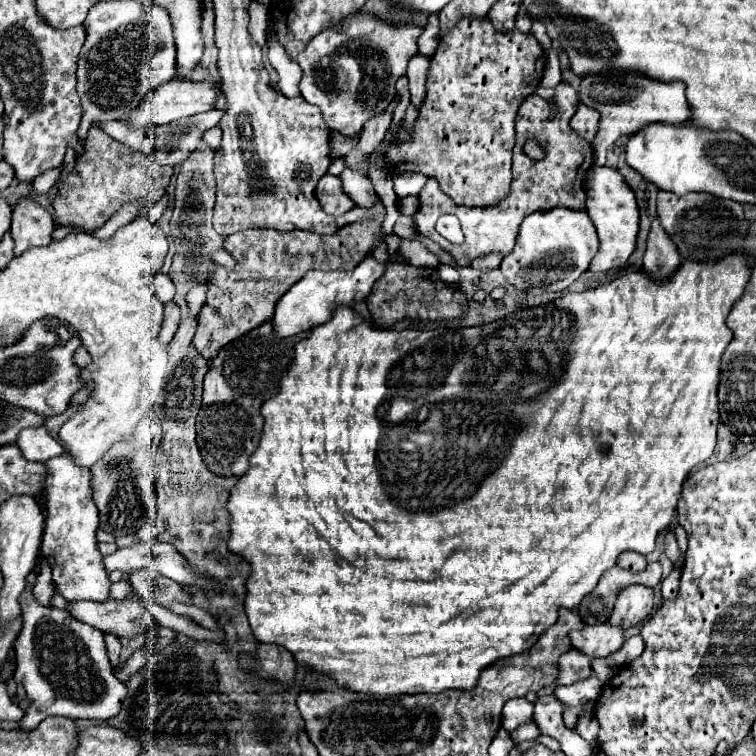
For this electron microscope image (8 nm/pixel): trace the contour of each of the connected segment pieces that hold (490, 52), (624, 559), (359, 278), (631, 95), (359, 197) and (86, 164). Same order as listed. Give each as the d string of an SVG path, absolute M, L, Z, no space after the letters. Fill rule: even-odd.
M461 19L439 43L439 49L431 57L425 83L425 99L419 107L419 115L411 127L403 123L391 125L385 137L385 149L381 161L385 169L395 173L423 173L435 177L443 193L447 193L457 205L483 207L499 203L507 197L511 185L511 149L515 145L515 117L519 105L537 91L543 69L545 51L531 33L495 31L489 19Z
M627 551L621 555L621 567L627 569L627 571L633 571L633 573L639 573L647 567L647 561L643 555L639 553L633 553L633 551Z
M367 257L361 261L353 271L309 271L299 283L295 283L283 299L279 299L275 307L275 317L273 317L273 331L275 337L293 337L297 333L309 331L317 325L323 325L331 319L331 313L339 305L351 307L357 301L363 301L369 293L373 283L383 275L383 263L375 261L373 257Z
M609 71L609 73L595 73L587 75L579 87L581 103L593 107L601 113L601 125L609 131L609 143L593 143L595 149L595 163L605 165L605 151L623 135L635 135L645 125L651 123L667 123L667 125L681 125L689 119L691 111L687 107L685 87L683 83L661 83L659 79L651 79L641 71Z
M345 167L345 171L341 173L341 181L343 181L343 189L347 191L347 195L363 209L371 209L379 197L369 181L369 177L355 173L351 167Z
M91 127L89 129L89 135L87 135L87 143L85 143L85 157L79 159L73 167L73 171L59 183L59 195L53 199L53 211L55 211L55 219L59 225L63 227L81 227L85 229L87 233L93 233L95 229L103 227L107 223L107 219L111 219L111 215L115 211L119 211L127 201L133 201L133 199L141 199L145 197L147 199L147 205L161 199L169 187L169 181L173 177L173 167L165 165L163 169L153 161L153 159L147 159L147 155L139 153L139 151L133 151L129 153L129 147L111 139L107 133L103 133L101 129L97 127Z

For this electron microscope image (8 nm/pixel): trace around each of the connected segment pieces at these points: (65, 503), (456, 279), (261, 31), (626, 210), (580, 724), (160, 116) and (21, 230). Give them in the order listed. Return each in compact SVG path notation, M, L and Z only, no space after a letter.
M59 455L45 461L45 527L41 537L41 553L53 569L55 589L67 601L107 601L109 575L103 567L103 555L97 549L95 531L99 527L99 511L91 497L91 475L87 467L73 465L71 457Z
M441 265L441 267L437 269L437 273L439 273L439 279L441 279L443 283L447 283L447 285L459 285L459 283L461 283L461 277L459 277L457 269L451 267L451 265Z
M251 2L248 13L250 16L249 34L253 40L263 47L266 44L265 30L267 27L268 6Z
M591 167L585 179L585 195L587 195L587 213L593 219L597 233L599 233L599 251L595 259L591 261L593 273L605 273L609 269L621 267L627 263L631 253L637 245L637 233L639 233L639 207L635 193L625 183L623 175L617 169L611 167Z
M583 713L575 725L575 731L585 739L589 741L593 747L597 745L595 739L597 739L597 731L599 731L599 723L597 719L593 717L593 713Z
M175 79L175 81L169 81L161 87L157 87L155 91L147 93L143 103L127 117L127 123L131 129L143 129L143 127L165 125L165 123L177 121L181 117L191 117L191 115L209 111L213 107L217 95L219 95L219 91L213 87L213 81L195 83L195 81L187 81L187 79Z
M33 195L21 197L13 207L11 237L15 241L15 255L23 255L31 247L41 247L51 243L51 233L55 229L51 213L33 201Z

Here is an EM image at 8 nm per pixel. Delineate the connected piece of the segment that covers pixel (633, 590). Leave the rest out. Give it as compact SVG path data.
M631 585L621 591L617 597L615 609L609 617L609 623L615 627L629 629L645 621L653 611L653 589L643 585Z

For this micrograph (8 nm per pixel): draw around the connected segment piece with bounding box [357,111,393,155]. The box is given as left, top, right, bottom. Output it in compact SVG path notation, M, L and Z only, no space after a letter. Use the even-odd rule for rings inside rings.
M383 111L383 115L375 115L375 119L369 119L359 135L357 149L365 155L369 151L375 151L381 145L383 137L391 125L391 119L393 119L393 113L387 113L387 111Z

